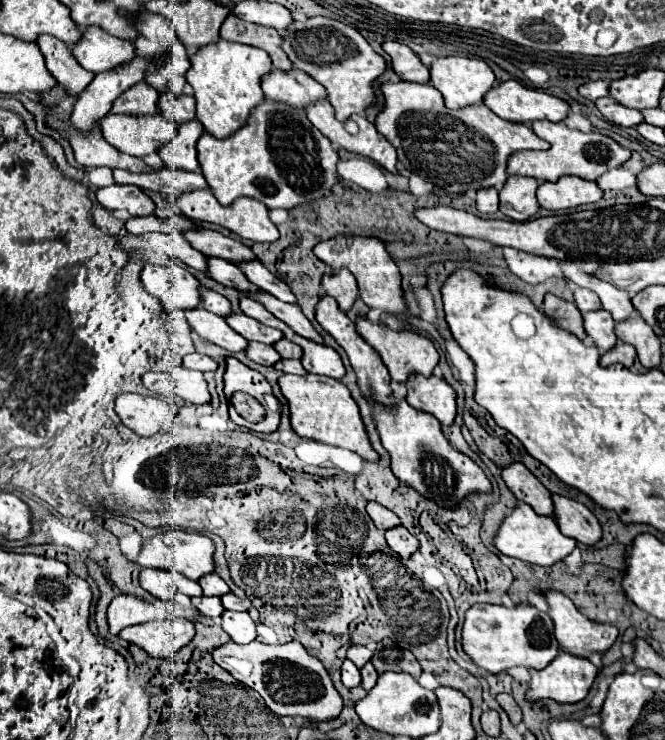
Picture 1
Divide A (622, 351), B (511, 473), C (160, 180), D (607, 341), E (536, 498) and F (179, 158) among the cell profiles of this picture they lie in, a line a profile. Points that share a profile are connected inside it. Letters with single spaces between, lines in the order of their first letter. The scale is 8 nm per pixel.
A
B E
C
D
F

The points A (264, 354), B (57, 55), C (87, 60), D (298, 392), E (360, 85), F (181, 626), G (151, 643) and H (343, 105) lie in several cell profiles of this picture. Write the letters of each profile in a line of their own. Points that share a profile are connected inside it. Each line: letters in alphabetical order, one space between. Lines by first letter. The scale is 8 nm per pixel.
A
B
C
D
E H
F G

